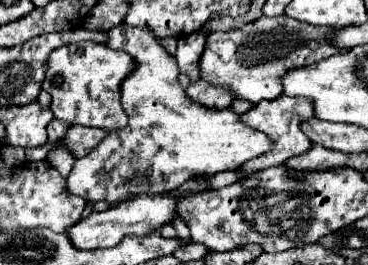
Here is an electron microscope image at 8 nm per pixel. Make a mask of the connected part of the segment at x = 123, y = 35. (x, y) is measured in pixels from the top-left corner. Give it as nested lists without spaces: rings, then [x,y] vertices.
[[[117,25],[117,29],[109,31],[109,37],[111,39],[107,45],[111,49],[131,53],[133,59],[137,61],[137,69],[135,69],[135,73],[131,73],[131,77],[125,79],[123,93],[121,93],[121,103],[129,117],[129,123],[125,129],[109,133],[97,145],[97,149],[93,149],[93,153],[75,161],[75,165],[67,177],[69,193],[79,195],[89,203],[105,201],[113,207],[113,205],[117,205],[125,199],[137,197],[141,193],[149,193],[149,195],[169,193],[195,175],[213,175],[219,171],[237,169],[243,163],[247,163],[249,159],[255,159],[273,149],[273,141],[265,133],[247,127],[241,121],[241,117],[235,111],[231,111],[229,107],[227,109],[209,109],[201,103],[195,103],[185,93],[185,89],[181,87],[181,83],[177,79],[179,69],[177,69],[175,57],[171,57],[159,45],[157,37],[153,37],[151,33],[145,33],[145,29],[129,29],[127,25]]]

